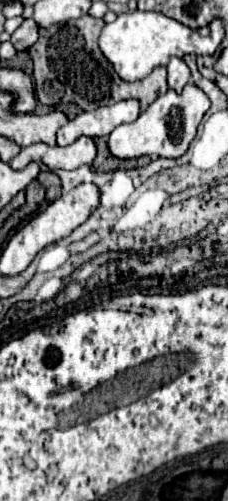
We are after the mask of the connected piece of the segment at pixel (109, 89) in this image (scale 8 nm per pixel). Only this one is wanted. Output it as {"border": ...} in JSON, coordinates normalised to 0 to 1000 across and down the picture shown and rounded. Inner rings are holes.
{"border":[[[355,32],[338,40],[285,44],[276,52],[224,52],[171,60],[171,80],[127,96],[127,108],[145,120],[154,184],[180,208],[250,212],[250,164],[259,164],[259,184],[276,184],[259,200],[276,208],[329,204],[364,220],[417,220],[434,212],[478,212],[557,196],[610,200],[618,220],[636,220],[697,192],[697,184],[715,188],[732,184],[732,144],[715,132],[680,136],[654,152],[601,164],[548,164],[504,148],[487,124],[469,124],[469,116],[443,108],[425,92],[425,76],[452,52],[461,52],[452,40]]]}

